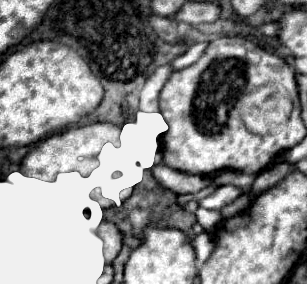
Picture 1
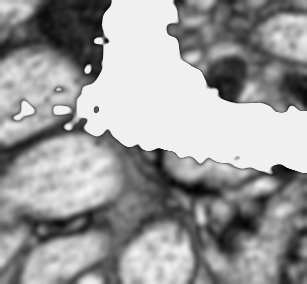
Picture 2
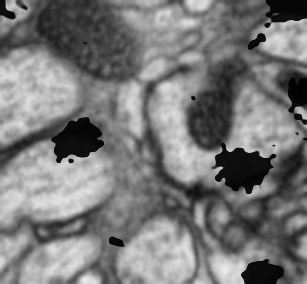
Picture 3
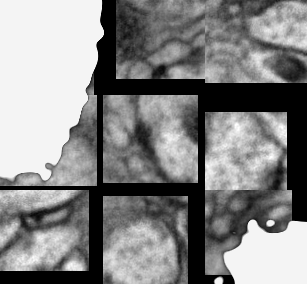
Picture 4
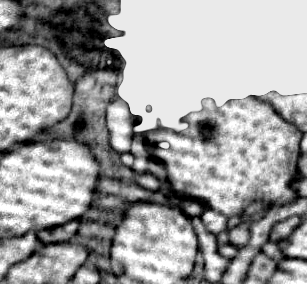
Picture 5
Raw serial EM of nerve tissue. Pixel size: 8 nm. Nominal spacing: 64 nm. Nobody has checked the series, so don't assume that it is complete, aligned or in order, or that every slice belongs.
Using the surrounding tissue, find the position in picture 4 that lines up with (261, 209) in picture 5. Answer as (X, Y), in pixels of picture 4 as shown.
(245, 200)

